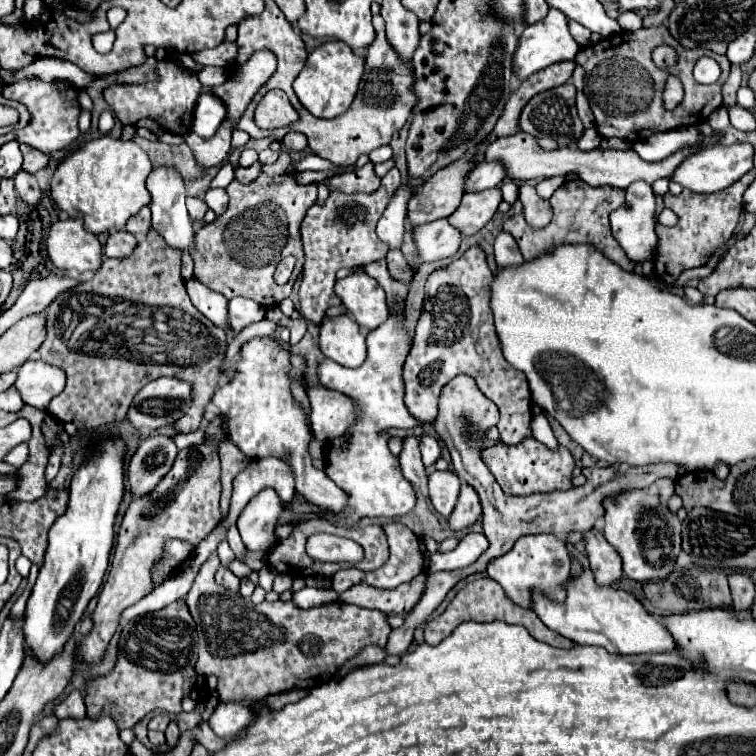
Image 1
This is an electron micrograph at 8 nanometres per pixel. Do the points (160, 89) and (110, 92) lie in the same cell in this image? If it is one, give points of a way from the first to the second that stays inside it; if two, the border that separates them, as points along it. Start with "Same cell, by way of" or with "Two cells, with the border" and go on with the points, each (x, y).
Same cell, by way of (168, 99), (156, 105), (115, 89)

